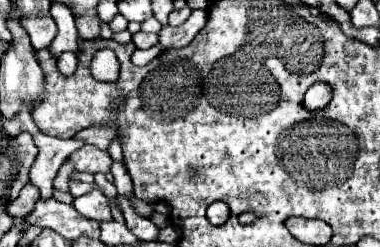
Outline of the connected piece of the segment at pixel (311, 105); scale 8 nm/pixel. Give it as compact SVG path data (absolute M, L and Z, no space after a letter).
M315 83L311 89L307 89L303 97L303 107L309 111L317 111L323 109L329 101L331 101L331 87L327 87L325 83Z

